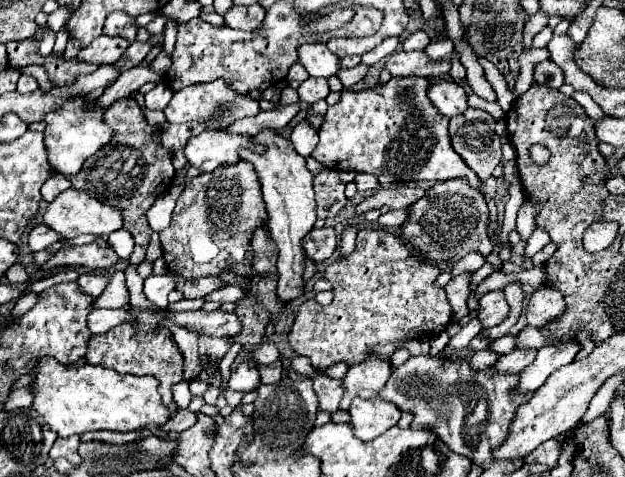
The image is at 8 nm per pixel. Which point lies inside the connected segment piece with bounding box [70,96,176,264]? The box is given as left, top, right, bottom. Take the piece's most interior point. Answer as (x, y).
(134, 169)

